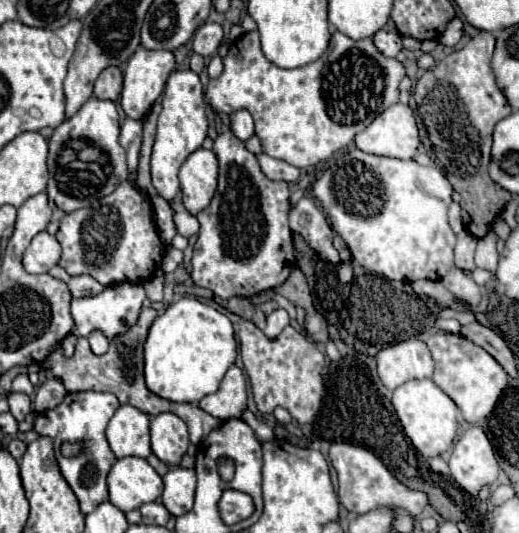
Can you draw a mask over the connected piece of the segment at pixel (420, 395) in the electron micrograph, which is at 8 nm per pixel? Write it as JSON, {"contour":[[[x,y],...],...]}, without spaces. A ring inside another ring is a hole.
{"contour":[[[432,379],[408,381],[402,387],[394,389],[392,405],[402,423],[404,433],[408,435],[408,439],[424,459],[438,457],[450,449],[458,431],[458,421],[456,421],[458,407]]]}

